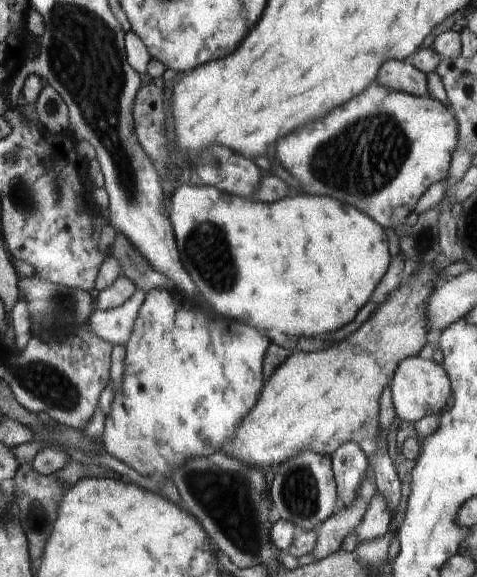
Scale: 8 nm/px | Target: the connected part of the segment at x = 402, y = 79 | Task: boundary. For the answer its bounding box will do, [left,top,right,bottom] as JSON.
[379,60,427,96]

